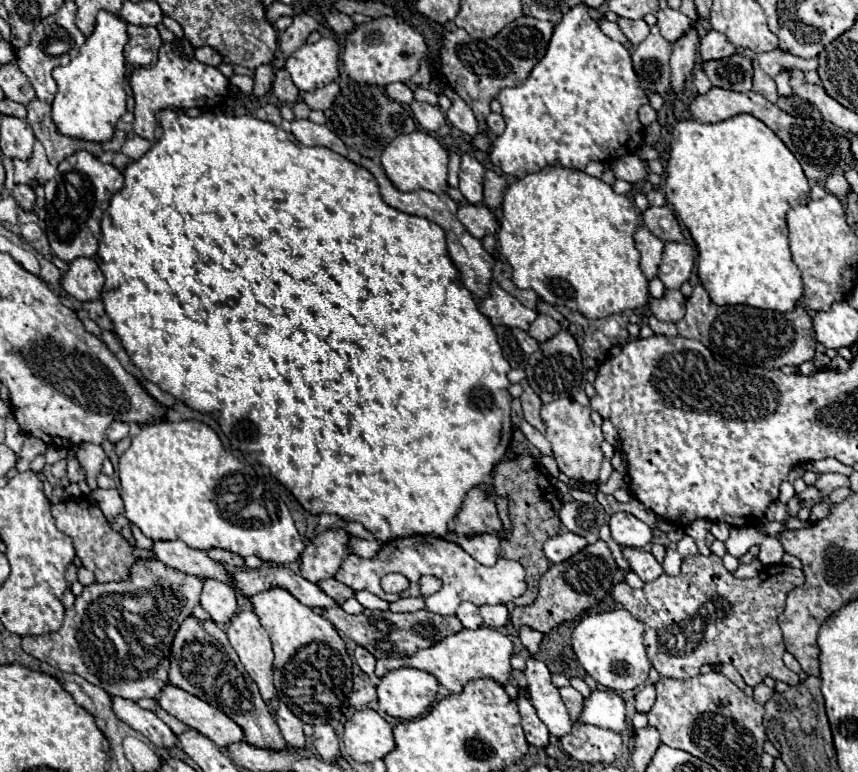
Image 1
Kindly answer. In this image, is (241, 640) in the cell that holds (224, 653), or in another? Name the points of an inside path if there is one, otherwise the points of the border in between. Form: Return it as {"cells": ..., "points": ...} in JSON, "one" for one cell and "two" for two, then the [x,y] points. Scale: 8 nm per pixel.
{"cells":"two","points":[[225,632],[232,648],[238,653],[240,662],[244,665],[246,672],[258,685],[262,698],[269,703]]}

